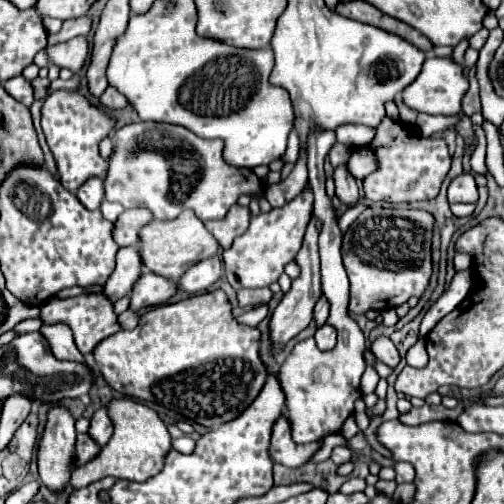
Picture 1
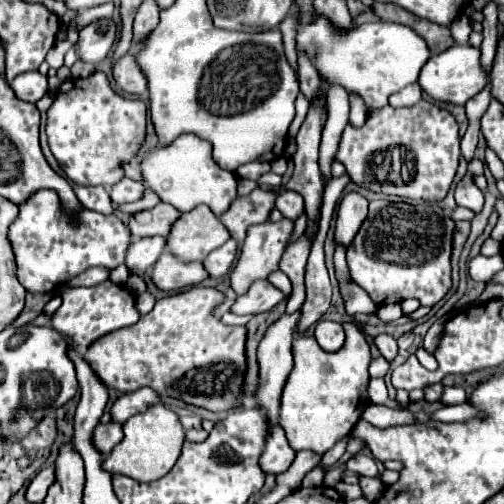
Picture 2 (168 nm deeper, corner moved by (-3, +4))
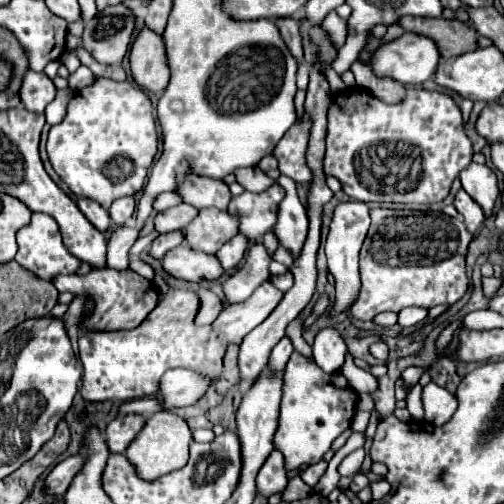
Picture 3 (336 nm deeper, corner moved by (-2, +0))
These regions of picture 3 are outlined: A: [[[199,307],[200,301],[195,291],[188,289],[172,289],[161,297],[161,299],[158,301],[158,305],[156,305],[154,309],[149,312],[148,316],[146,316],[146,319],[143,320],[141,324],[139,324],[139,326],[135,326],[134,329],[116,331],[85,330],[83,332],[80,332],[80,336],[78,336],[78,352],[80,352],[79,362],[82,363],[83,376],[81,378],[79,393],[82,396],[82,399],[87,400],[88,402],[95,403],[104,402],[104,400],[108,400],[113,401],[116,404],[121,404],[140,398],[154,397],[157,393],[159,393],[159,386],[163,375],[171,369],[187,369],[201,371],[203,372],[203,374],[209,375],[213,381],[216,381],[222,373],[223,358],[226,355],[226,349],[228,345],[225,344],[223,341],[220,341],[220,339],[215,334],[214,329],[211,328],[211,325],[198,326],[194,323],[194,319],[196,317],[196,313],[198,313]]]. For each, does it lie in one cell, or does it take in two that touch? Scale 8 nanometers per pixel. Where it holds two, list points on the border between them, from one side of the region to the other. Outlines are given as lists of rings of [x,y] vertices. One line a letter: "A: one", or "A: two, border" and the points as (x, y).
A: one

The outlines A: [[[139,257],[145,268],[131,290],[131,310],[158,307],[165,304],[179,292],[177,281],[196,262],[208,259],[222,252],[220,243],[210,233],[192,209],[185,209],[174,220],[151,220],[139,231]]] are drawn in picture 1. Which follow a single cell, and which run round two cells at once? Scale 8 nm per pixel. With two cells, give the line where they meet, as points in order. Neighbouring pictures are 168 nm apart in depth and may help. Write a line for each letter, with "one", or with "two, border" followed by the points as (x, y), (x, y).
A: two, border (145, 268), (161, 275), (176, 282)

